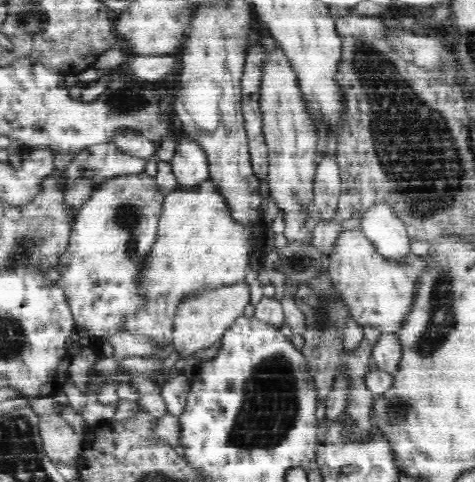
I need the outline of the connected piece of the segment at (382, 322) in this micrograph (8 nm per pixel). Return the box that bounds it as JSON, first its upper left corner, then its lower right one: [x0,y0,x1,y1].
[328,229,429,333]

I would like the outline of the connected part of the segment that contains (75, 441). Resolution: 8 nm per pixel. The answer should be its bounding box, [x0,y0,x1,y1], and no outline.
[28,396,83,465]

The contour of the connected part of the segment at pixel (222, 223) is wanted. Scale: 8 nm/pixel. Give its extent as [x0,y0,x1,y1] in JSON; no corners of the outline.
[123,179,250,348]

